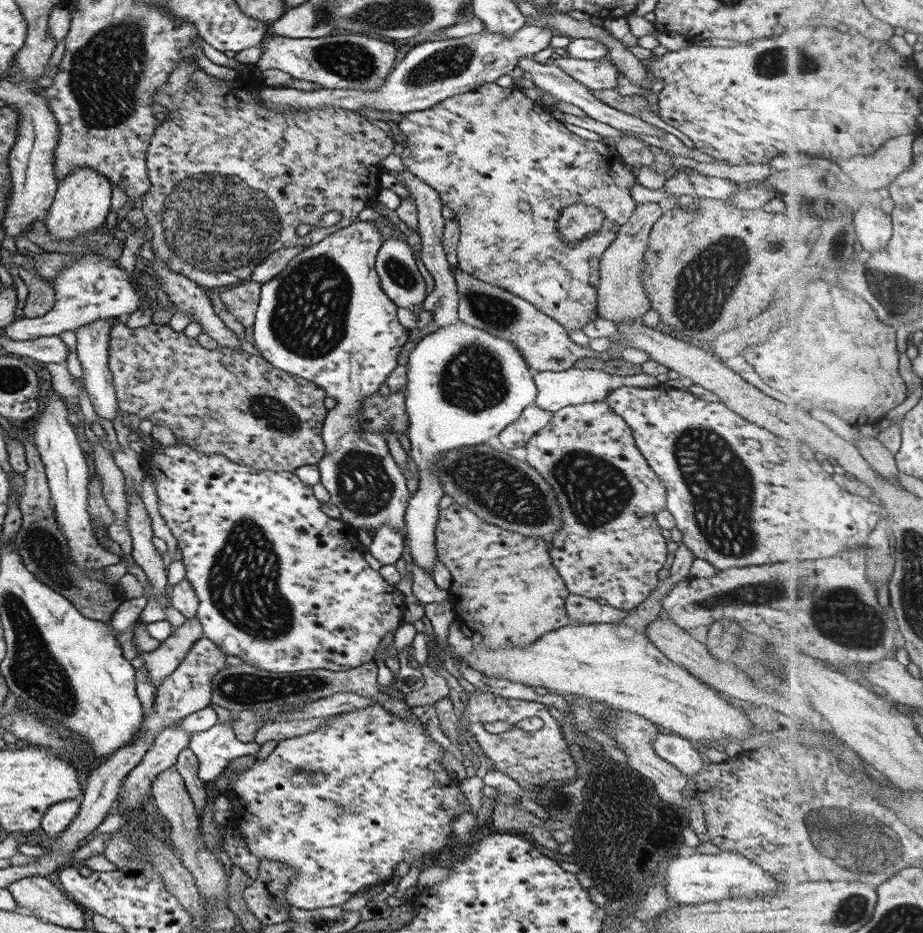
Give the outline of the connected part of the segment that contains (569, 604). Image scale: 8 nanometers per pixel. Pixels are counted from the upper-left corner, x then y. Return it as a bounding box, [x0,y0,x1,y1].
[564,593,628,624]

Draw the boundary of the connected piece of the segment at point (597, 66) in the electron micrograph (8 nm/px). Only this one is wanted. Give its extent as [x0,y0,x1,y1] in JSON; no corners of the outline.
[549,52,617,91]

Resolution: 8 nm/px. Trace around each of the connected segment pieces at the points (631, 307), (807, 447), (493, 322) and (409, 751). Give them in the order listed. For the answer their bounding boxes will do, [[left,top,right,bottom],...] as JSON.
[[596,203,663,320],[602,385,883,571],[454,267,595,373],[226,704,470,910]]

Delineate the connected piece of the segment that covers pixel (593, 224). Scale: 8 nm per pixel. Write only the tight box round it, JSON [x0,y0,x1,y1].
[557,203,604,243]

